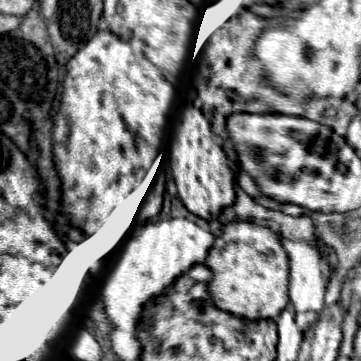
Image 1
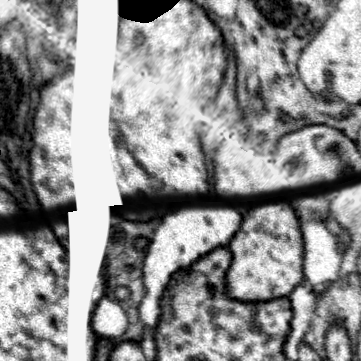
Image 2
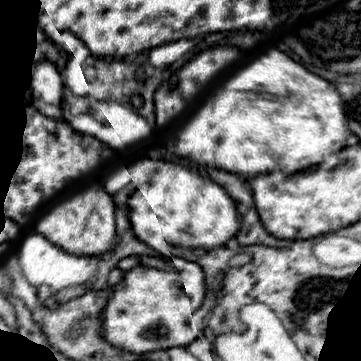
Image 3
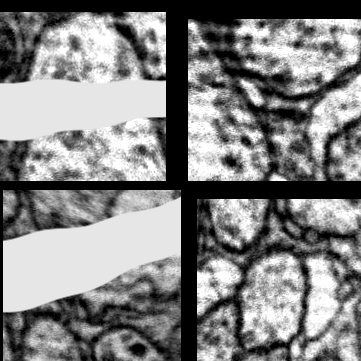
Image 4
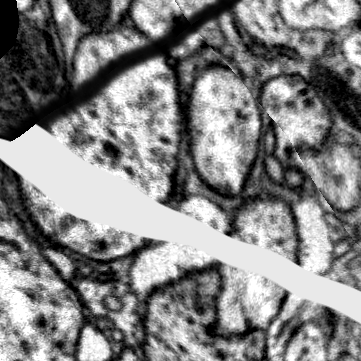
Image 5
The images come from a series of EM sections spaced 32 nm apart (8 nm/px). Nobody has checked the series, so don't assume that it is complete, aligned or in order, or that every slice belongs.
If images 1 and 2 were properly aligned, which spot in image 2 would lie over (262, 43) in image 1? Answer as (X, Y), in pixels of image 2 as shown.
(301, 66)

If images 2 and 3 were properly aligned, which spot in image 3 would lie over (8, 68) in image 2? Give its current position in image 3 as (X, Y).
(348, 54)

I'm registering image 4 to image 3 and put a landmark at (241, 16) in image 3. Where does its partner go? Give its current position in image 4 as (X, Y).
(202, 47)

